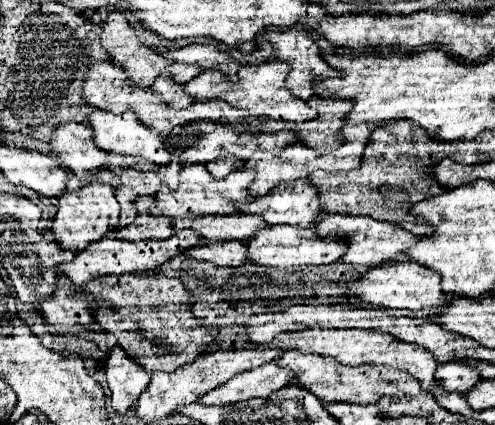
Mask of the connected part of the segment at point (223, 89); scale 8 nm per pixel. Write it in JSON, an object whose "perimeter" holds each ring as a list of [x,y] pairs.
{"perimeter":[[[271,60],[271,62],[263,62],[263,64],[255,64],[255,66],[241,66],[241,70],[237,72],[237,80],[229,80],[229,76],[225,76],[219,70],[203,70],[199,76],[195,76],[191,82],[187,82],[183,86],[183,90],[197,100],[221,98],[229,106],[245,110],[253,116],[267,116],[267,118],[275,118],[275,120],[299,122],[301,118],[305,118],[309,114],[309,106],[287,90],[285,78],[287,78],[289,70],[291,68],[287,68],[287,64],[283,64],[279,60]]]}

